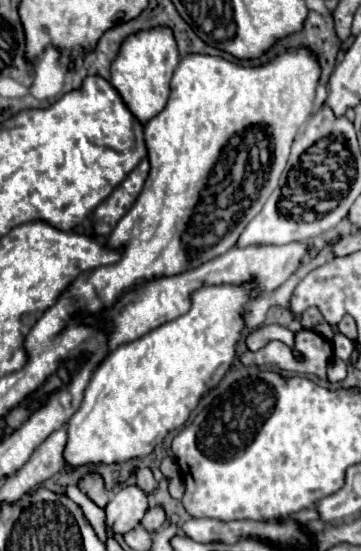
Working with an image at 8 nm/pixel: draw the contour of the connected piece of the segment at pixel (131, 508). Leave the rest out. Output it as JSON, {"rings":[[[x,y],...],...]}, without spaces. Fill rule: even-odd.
{"rings":[[[126,486],[110,498],[110,502],[106,506],[106,524],[112,526],[116,534],[124,534],[124,532],[132,530],[136,524],[140,524],[146,510],[148,510],[148,494],[140,486]]]}

